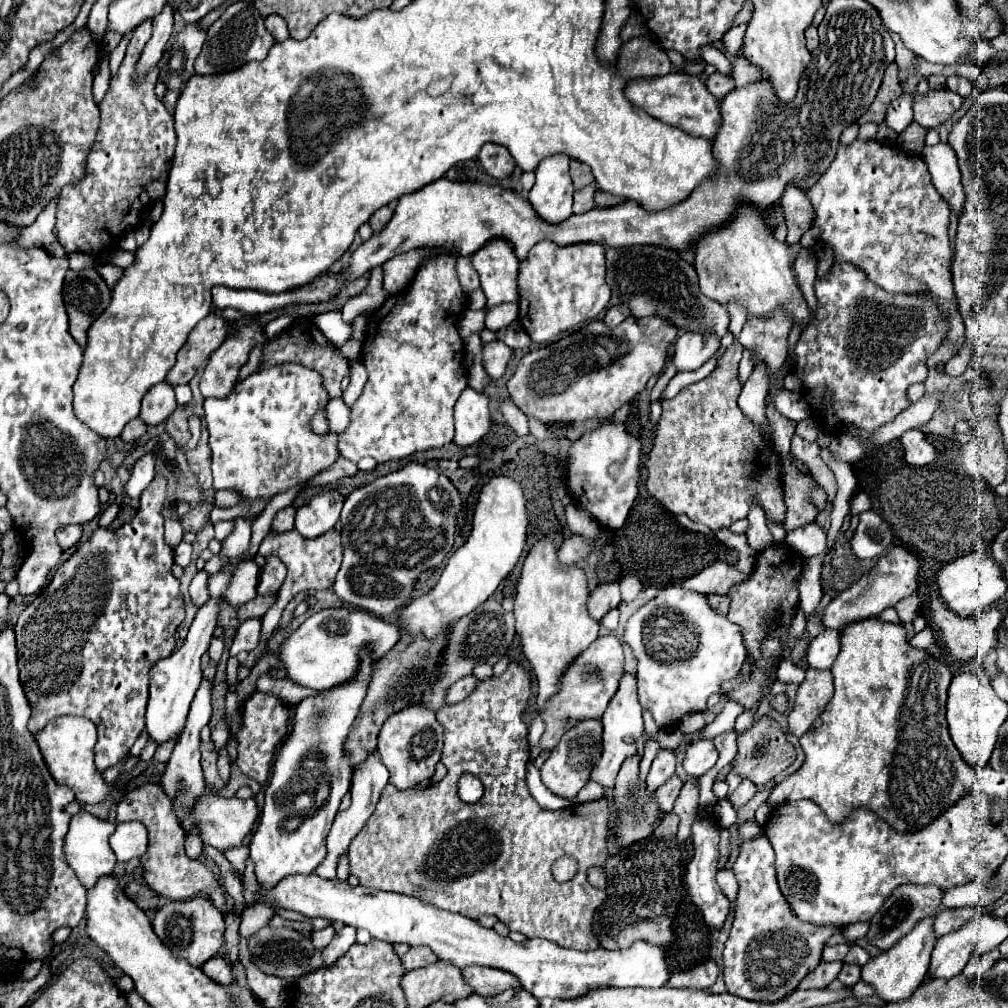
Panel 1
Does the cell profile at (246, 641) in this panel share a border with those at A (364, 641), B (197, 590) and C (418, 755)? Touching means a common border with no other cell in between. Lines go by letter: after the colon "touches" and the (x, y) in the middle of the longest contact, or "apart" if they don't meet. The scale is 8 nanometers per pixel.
A: apart
B: apart
C: apart

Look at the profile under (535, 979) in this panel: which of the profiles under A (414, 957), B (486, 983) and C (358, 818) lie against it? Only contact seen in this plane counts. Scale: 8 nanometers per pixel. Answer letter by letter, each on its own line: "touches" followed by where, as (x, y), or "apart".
A: touches (429, 948)
B: touches (493, 967)
C: touches (323, 877)

